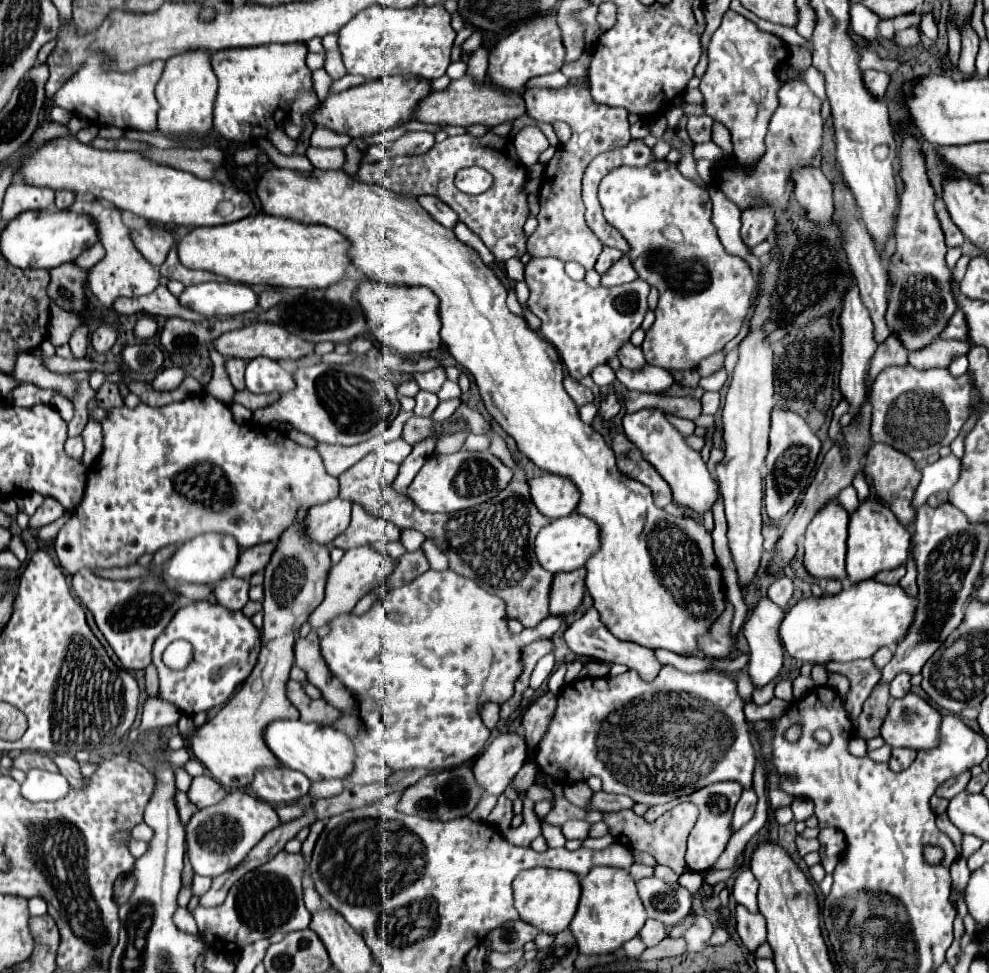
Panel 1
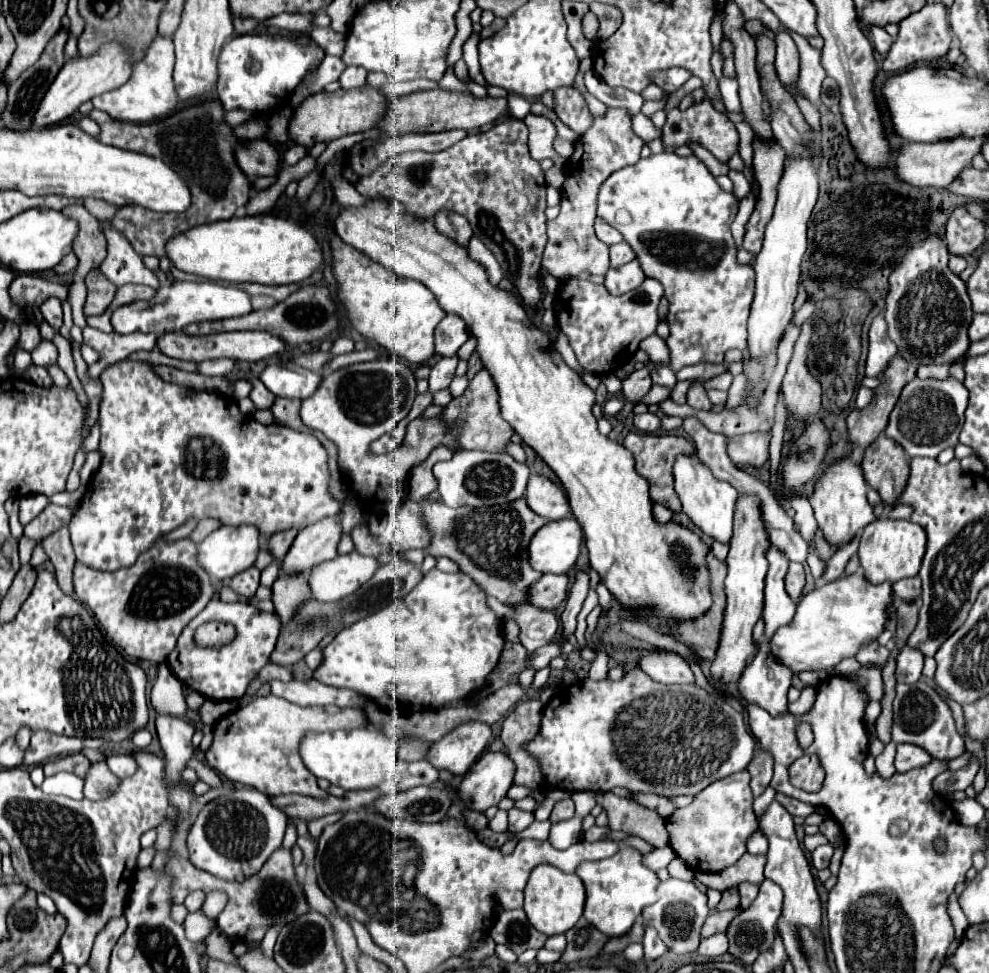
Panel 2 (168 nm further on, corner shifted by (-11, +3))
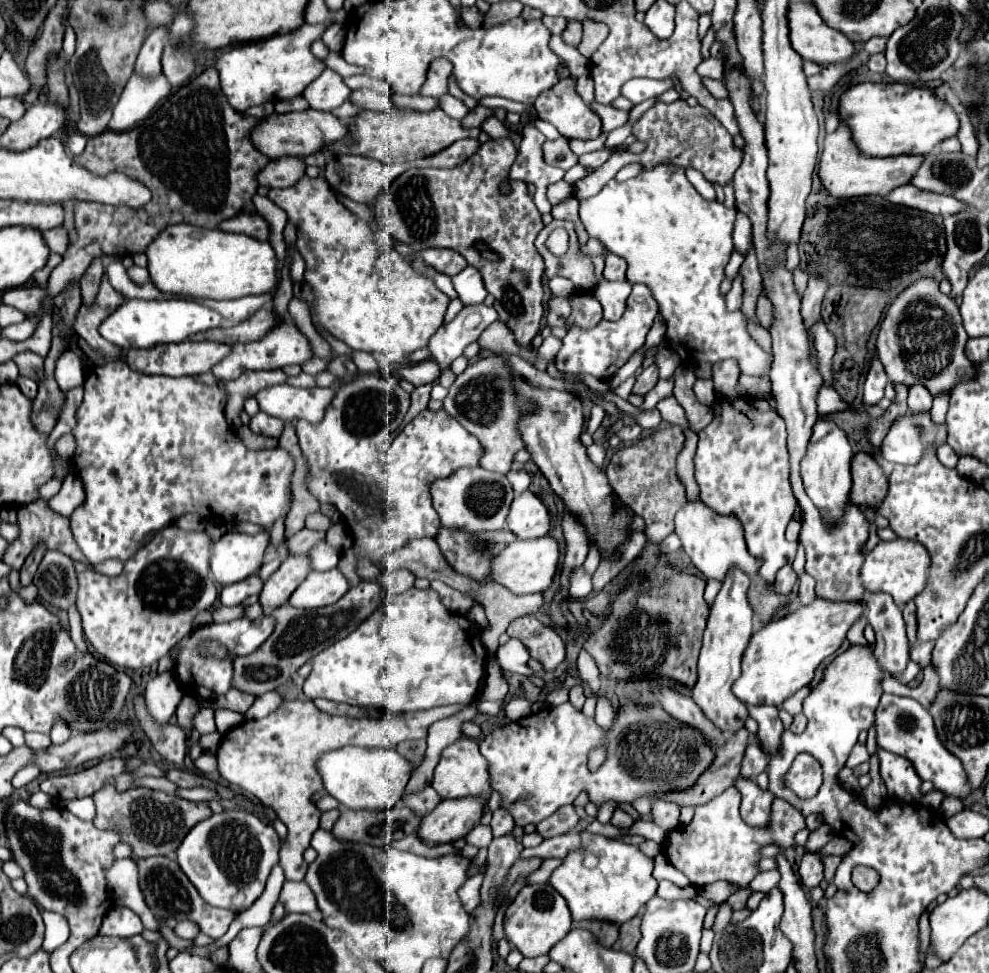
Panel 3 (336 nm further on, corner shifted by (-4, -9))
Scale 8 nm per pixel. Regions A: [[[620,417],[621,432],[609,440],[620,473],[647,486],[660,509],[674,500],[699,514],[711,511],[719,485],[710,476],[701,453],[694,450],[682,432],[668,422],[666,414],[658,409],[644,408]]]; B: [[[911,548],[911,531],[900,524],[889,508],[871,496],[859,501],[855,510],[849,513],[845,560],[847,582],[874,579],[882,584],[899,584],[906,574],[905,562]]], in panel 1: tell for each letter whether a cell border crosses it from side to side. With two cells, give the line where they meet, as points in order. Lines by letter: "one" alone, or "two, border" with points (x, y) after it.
A: two, border (621, 432), (631, 441), (668, 485), (673, 499)
B: two, border (904, 565), (880, 571), (874, 578)

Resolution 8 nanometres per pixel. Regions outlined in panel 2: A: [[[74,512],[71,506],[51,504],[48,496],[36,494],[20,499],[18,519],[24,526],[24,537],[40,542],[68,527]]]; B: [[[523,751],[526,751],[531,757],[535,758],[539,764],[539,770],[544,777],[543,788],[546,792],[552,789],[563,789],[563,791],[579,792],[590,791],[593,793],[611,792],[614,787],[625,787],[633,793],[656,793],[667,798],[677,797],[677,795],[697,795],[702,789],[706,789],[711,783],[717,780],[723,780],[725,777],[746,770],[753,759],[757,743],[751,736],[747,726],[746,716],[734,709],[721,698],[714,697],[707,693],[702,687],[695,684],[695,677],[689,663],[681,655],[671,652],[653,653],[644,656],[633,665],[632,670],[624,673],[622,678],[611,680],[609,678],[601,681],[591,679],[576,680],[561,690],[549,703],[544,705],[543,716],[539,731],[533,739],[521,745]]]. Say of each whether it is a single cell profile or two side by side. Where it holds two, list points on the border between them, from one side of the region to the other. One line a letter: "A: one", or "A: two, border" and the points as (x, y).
A: two, border (50, 504), (37, 514), (24, 526)
B: two, border (636, 663), (648, 676), (658, 682), (664, 684), (694, 684)

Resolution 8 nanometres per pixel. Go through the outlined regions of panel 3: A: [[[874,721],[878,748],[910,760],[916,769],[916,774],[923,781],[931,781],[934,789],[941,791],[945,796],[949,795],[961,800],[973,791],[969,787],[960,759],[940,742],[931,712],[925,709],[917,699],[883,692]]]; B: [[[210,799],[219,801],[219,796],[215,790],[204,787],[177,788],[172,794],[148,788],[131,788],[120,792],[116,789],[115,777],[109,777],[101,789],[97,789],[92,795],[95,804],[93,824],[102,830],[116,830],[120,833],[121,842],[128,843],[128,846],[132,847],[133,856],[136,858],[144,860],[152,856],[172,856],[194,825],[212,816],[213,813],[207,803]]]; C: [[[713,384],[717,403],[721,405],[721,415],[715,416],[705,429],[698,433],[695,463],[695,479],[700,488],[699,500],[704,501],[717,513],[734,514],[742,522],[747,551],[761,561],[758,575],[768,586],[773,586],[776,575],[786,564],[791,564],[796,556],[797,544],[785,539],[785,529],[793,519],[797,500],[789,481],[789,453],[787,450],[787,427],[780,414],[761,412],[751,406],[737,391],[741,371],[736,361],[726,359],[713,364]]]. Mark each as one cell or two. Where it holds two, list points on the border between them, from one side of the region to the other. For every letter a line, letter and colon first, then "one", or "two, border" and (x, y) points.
A: one
B: two, border (170, 794), (196, 802), (207, 801)
C: one

